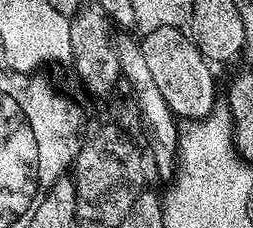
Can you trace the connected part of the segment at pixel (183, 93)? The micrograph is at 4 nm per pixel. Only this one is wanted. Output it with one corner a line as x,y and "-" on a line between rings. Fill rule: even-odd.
162,25
159,29
144,34
140,45
150,74
173,115
181,119
202,120
214,112
215,83
209,69
210,64
192,38
181,30
178,26

